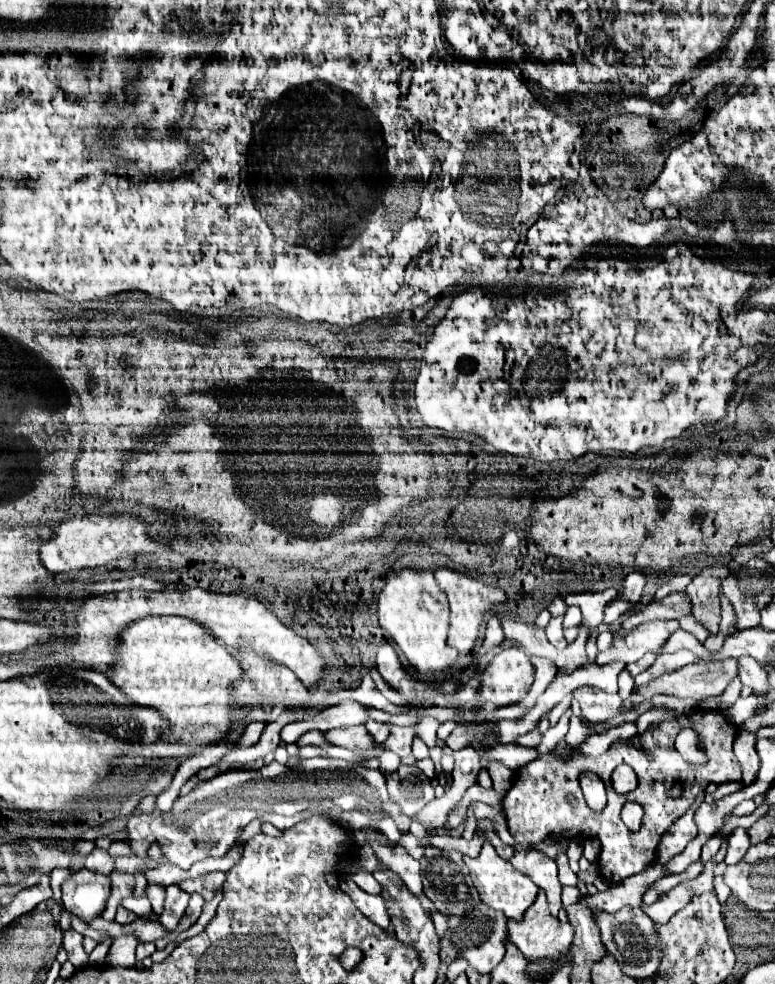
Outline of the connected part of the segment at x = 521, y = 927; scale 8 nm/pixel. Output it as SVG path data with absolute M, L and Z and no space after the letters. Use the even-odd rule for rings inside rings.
M539 890L537 900L525 912L523 920L509 920L509 940L527 960L551 958L565 954L573 940L573 926L561 924L549 914L545 892Z

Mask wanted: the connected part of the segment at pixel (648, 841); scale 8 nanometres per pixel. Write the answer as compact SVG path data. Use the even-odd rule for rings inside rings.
M671 720L661 722L655 732L645 732L641 736L641 744L645 752L651 752L653 758L649 760L643 752L633 748L627 742L617 742L607 750L607 762L603 766L601 778L607 784L607 796L609 804L601 814L593 814L593 810L587 808L585 800L581 798L581 786L579 786L579 776L581 772L587 770L587 766L573 766L573 754L565 756L539 756L537 760L529 762L527 766L519 768L517 778L509 792L503 798L503 814L509 826L511 836L515 838L517 844L523 842L541 842L549 836L555 838L599 838L601 840L601 860L599 860L599 872L601 876L611 882L619 884L625 878L643 872L649 864L655 862L657 858L657 844L661 836L669 830L669 826L681 818L687 808L695 802L697 794L705 790L705 784L709 784L707 778L707 768L693 768L685 764L679 756L679 752L673 746L675 740L675 724ZM617 764L629 764L639 780L639 786L635 792L629 792L625 796L615 796L615 790L611 788L611 772L615 770ZM677 778L683 780L683 796L681 798L669 798L667 792L673 788ZM565 792L575 794L575 802L569 802L565 798ZM627 800L635 800L643 806L645 816L643 816L643 826L639 832L627 832L625 824L621 822L621 808Z

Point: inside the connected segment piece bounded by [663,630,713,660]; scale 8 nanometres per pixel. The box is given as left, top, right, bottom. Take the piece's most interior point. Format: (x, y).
(680, 639)

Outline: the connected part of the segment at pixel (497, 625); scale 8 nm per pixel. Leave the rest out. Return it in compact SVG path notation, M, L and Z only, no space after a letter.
M493 616L487 622L487 630L485 630L485 638L483 638L483 648L485 650L491 650L491 648L499 646L503 640L505 640L505 634L501 630L501 622L499 622L497 616Z

